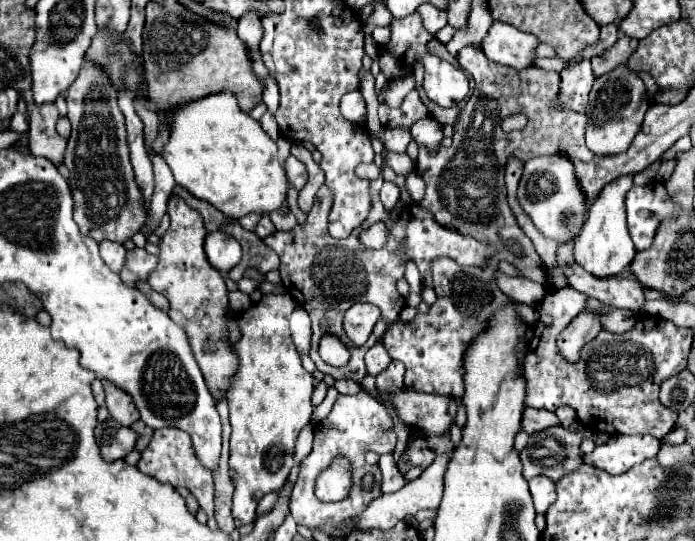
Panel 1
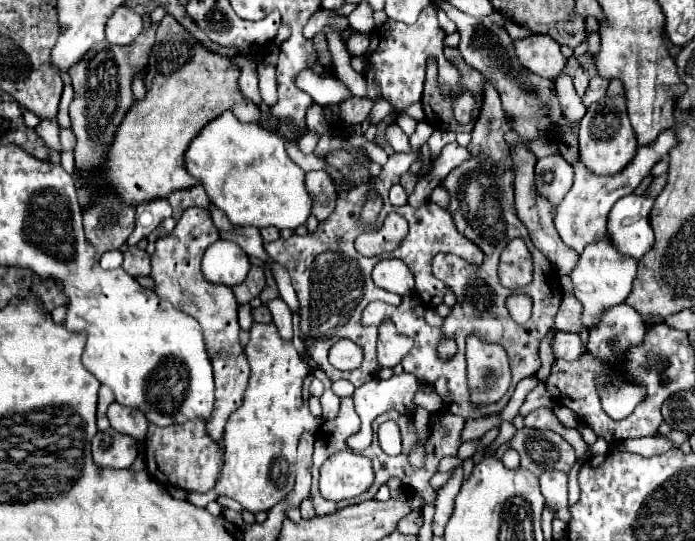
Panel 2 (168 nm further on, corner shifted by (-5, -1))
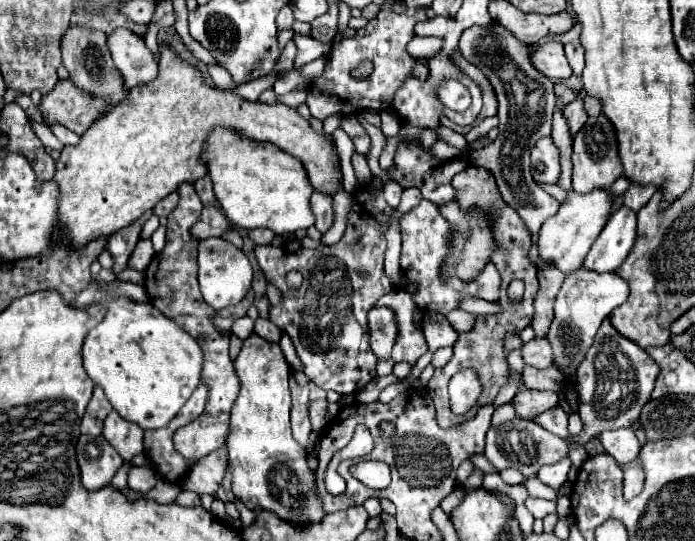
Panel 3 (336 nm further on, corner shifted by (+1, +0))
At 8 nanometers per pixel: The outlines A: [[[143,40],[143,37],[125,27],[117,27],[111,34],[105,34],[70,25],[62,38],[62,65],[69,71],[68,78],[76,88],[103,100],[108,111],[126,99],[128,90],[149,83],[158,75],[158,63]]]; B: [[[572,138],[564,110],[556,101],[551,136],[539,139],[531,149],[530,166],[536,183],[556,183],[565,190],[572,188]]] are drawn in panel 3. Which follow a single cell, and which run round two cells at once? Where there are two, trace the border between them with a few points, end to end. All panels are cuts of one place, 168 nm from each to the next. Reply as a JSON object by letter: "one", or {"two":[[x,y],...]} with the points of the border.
{"A":{"two":[[106,34],[105,41],[112,63],[119,71],[127,90]]},"B":{"two":[[551,136],[550,139],[559,153],[560,173],[557,183]]}}

